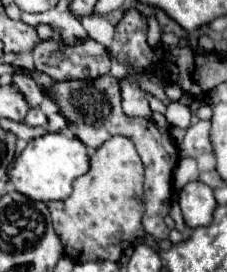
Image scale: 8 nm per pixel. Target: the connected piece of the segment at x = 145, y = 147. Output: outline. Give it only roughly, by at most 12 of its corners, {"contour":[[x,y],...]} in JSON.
{"contour":[[111,74],[39,86],[69,128],[99,148],[127,136],[145,168],[143,228],[169,236],[169,130],[121,110]]}

